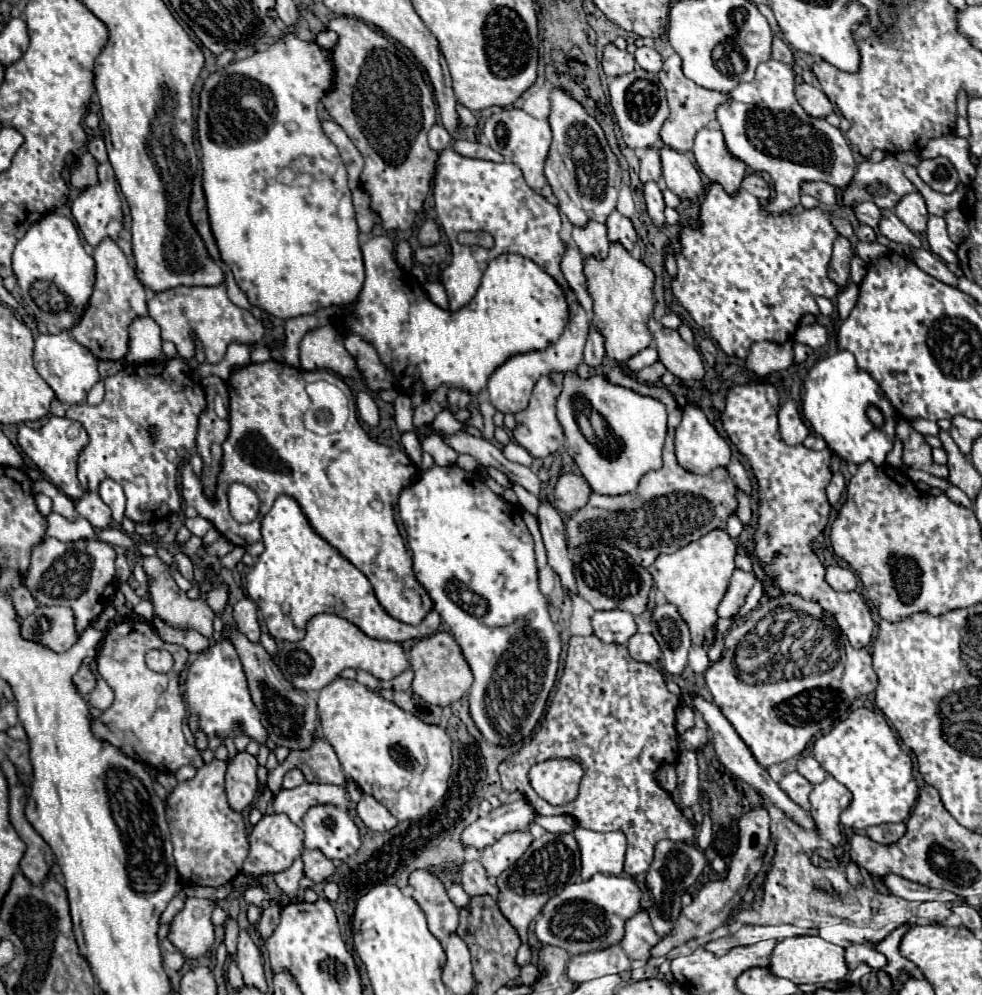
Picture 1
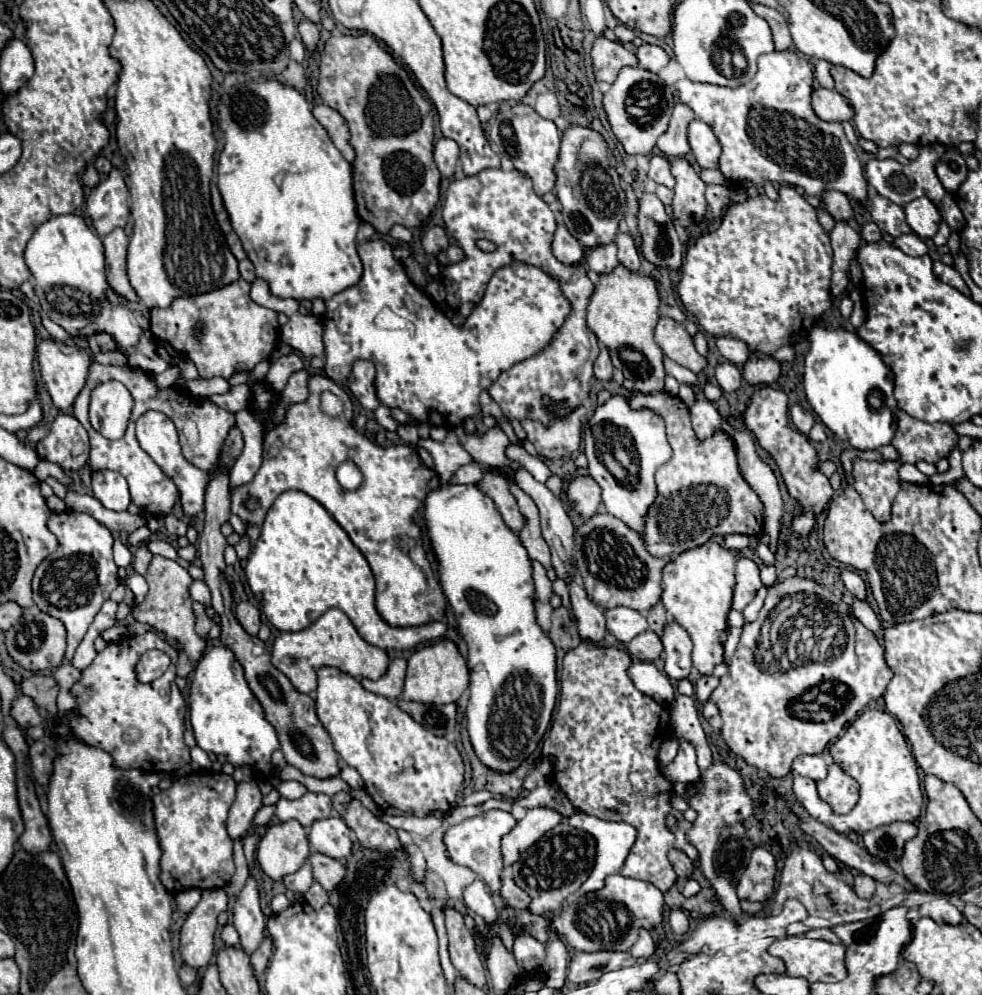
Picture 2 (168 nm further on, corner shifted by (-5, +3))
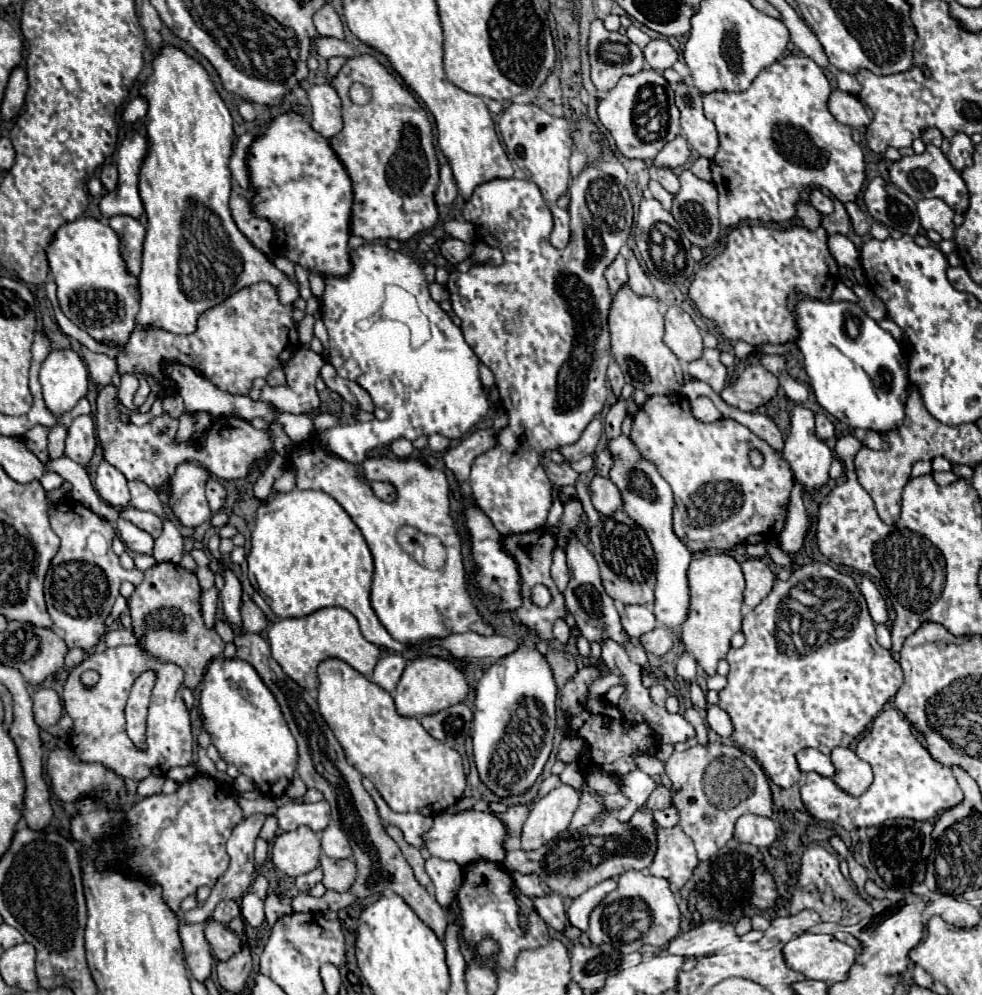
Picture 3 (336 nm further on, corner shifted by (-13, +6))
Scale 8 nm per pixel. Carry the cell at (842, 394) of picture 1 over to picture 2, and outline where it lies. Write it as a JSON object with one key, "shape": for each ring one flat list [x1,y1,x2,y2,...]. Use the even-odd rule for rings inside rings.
{"shape":[[815,325,809,333,809,343,811,349,805,355,803,385,807,401,819,419,829,431,859,451,889,445,895,435,897,411,889,367,853,331,823,329]]}

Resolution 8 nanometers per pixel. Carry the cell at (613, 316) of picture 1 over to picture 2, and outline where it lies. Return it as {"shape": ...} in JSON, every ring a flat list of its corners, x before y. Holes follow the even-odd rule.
{"shape":[[617,265,611,273,599,275,599,283,587,309,587,325,597,335,599,343,611,353,613,365,633,379,633,391,659,393,665,391,663,351,653,339,653,329,659,319,659,295,651,277,633,273,625,265]]}

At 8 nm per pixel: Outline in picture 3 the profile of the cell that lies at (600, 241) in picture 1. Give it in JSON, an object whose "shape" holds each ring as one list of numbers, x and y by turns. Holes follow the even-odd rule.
{"shape":[[619,254,615,262,607,268,607,282,611,288,611,294,615,296,617,290,627,282,627,268,625,268,625,258]]}

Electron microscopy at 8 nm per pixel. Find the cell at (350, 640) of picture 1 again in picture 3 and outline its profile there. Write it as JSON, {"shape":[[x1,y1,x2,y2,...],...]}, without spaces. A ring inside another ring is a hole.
{"shape":[[337,606,315,610,313,614,307,614,303,618,283,618,271,624,267,630,267,642,271,646,273,658,283,668,283,672,311,694,317,690,315,670,319,662,327,658,341,658,349,666,353,666,359,674,367,676,373,672,379,658,379,648,363,638,355,616,345,608]]}

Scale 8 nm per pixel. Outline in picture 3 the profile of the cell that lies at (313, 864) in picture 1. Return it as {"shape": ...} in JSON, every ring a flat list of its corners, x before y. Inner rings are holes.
{"shape":[[323,854,321,868,323,868,323,886,327,890,347,892,357,878,353,860,335,860,335,858,329,858]]}

